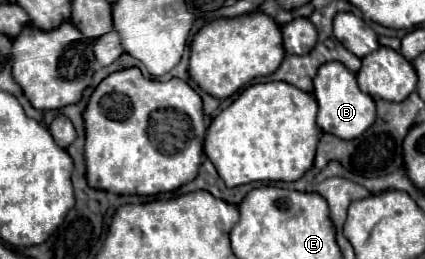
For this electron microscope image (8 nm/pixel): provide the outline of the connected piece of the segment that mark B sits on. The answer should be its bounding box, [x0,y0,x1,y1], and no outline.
[309,62,375,140]

